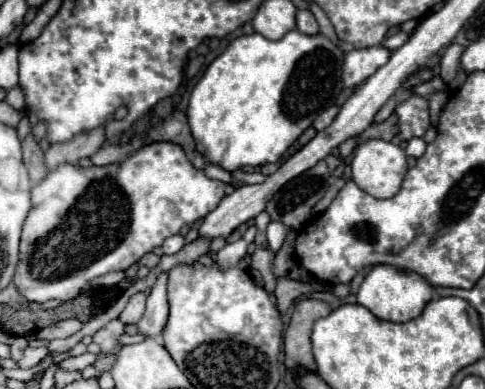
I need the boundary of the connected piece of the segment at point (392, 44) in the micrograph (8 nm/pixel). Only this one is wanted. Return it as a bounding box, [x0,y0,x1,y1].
[383,30,410,51]

